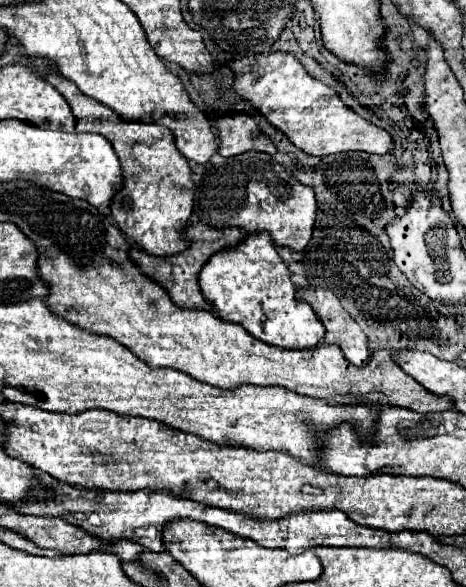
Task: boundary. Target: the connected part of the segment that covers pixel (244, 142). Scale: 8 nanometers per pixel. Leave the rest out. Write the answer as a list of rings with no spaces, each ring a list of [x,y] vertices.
[[[245,112],[219,116],[215,122],[215,130],[219,132],[221,138],[221,148],[219,148],[221,156],[235,156],[247,150],[259,150],[267,154],[277,152],[275,144],[263,134],[257,120],[253,120]]]

